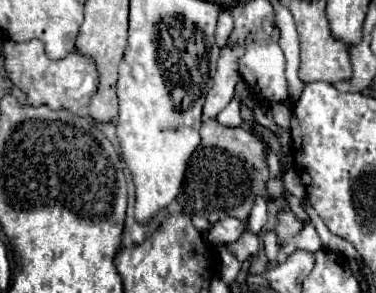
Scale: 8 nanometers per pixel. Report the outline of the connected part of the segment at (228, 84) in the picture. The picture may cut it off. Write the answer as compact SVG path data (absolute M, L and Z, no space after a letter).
M243 43L221 47L221 55L217 61L217 75L203 107L203 119L215 117L233 99L235 87L243 81L239 73L239 59L243 57L243 53L245 53Z

